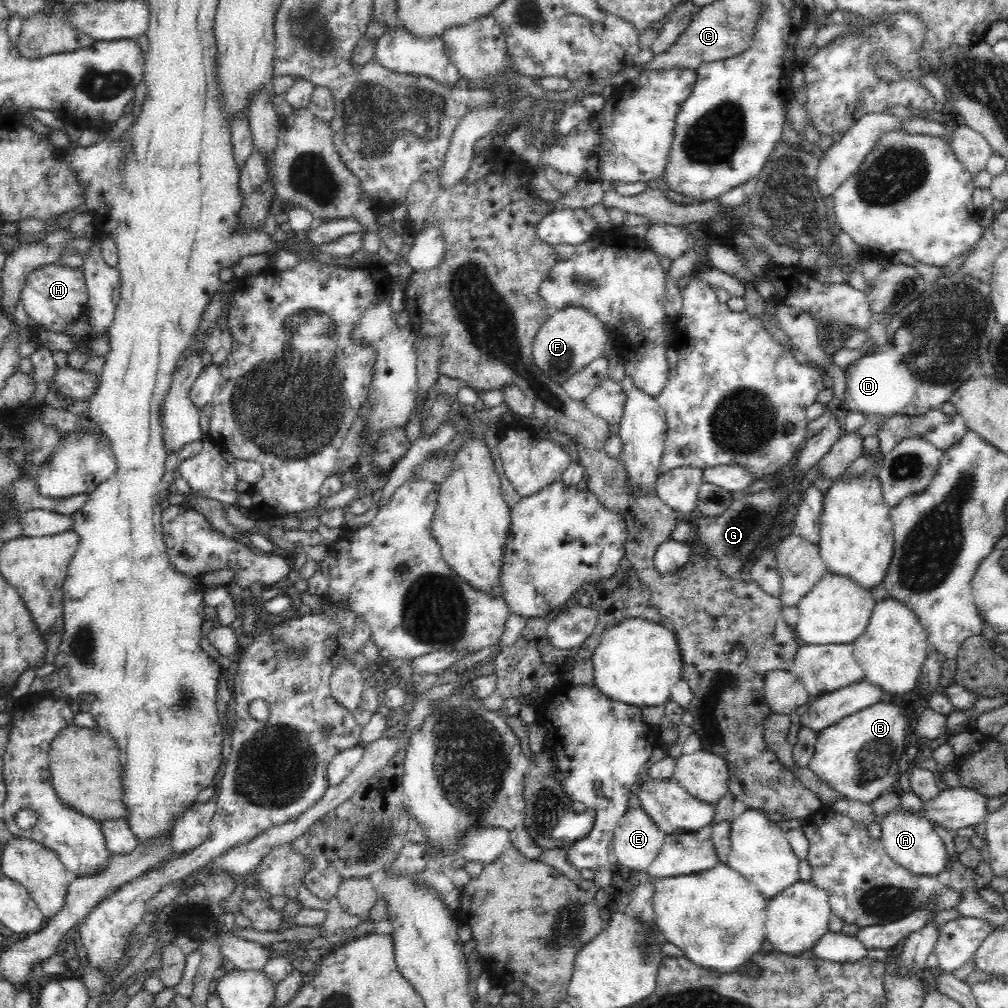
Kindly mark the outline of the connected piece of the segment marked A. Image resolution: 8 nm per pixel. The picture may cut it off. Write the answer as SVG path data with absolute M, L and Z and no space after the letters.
M898 805L885 814L884 818L881 819L880 826L880 840L887 855L894 862L897 862L912 874L937 875L944 871L944 864L948 860L946 848L928 819Z

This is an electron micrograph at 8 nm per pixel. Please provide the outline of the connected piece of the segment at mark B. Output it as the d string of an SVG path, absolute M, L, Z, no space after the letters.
M886 702L848 714L819 732L809 768L846 799L869 804L890 790L898 778L898 762L908 750L906 723L900 708Z

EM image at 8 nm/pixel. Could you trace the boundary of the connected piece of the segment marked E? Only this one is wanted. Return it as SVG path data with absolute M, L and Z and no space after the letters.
M629 808L611 842L617 867L644 872L657 857L666 836L644 809Z

